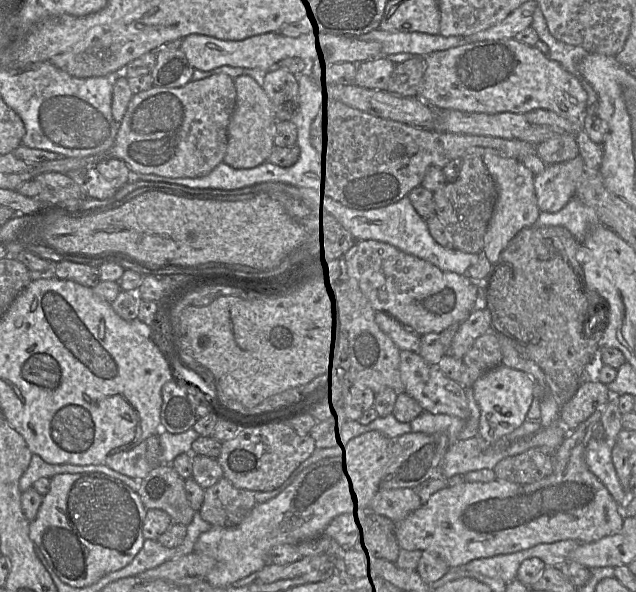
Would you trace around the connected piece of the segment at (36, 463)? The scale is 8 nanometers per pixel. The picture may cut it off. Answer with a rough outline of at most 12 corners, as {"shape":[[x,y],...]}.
{"shape":[[32,454],[19,480],[21,492],[42,477],[102,472],[137,492],[139,481],[106,465],[50,464]]}

